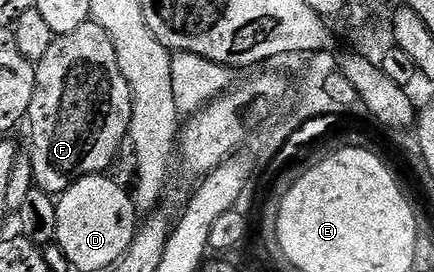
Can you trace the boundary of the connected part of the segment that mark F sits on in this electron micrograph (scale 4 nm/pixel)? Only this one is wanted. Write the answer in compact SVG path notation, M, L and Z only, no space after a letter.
M92 21L79 25L66 35L58 35L53 40L47 57L36 63L37 88L31 101L27 116L27 128L33 138L33 181L36 190L46 191L49 195L60 197L73 183L78 183L88 175L103 175L117 159L117 150L121 142L126 142L131 117L133 116L133 98L127 85L127 77L119 69L119 57L115 45L103 29L103 25Z

